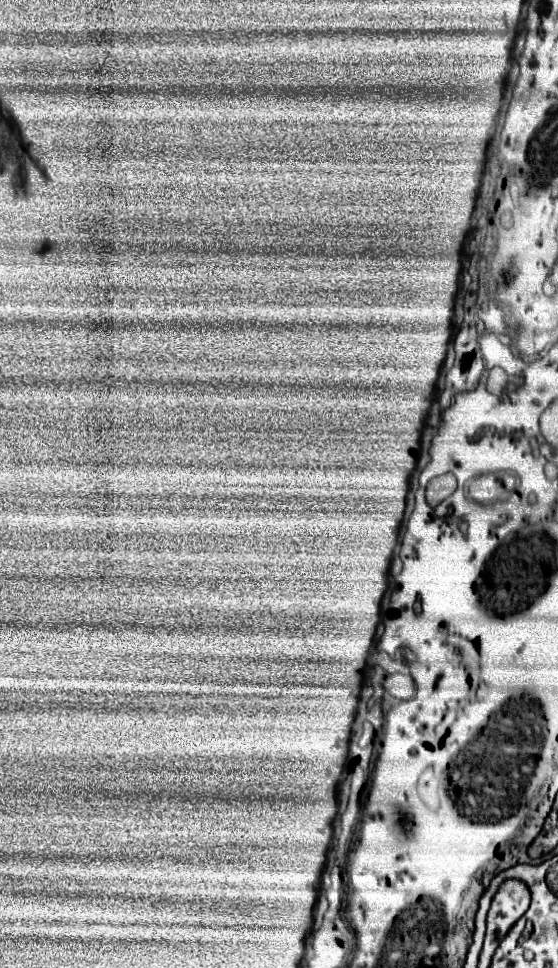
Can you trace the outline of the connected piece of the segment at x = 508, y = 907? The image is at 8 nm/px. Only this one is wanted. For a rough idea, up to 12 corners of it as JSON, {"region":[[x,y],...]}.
{"region":[[510,878],[488,916],[506,916],[506,932],[530,906],[528,886]]}

